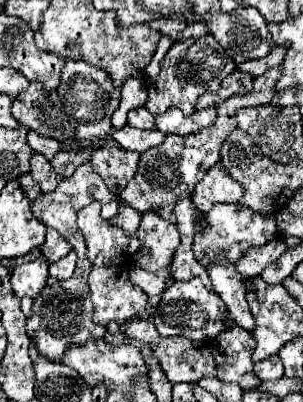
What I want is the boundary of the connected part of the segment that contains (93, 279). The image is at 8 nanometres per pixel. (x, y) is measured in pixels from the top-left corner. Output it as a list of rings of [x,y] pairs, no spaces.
[[[98,254],[96,262],[92,264],[92,272],[88,276],[88,286],[90,286],[90,296],[94,302],[94,322],[96,324],[108,324],[108,322],[118,322],[124,324],[132,318],[136,318],[148,304],[148,296],[132,284],[128,278],[128,268],[126,266],[108,266],[104,264],[104,256]]]

